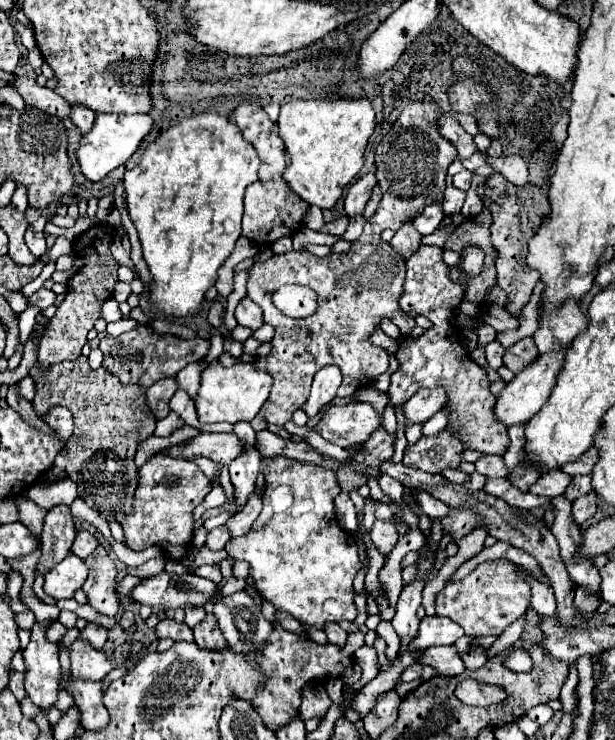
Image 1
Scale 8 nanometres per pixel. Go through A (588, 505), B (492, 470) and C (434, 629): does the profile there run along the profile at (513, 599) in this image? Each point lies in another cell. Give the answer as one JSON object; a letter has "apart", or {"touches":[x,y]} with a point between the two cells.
{"A":"apart","B":"apart","C":{"touches":[452,620]}}

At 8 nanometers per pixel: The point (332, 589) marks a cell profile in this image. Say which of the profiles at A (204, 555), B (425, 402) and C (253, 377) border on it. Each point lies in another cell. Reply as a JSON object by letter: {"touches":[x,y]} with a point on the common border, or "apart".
{"A":{"touches":[226,553]},"B":"apart","C":"apart"}

